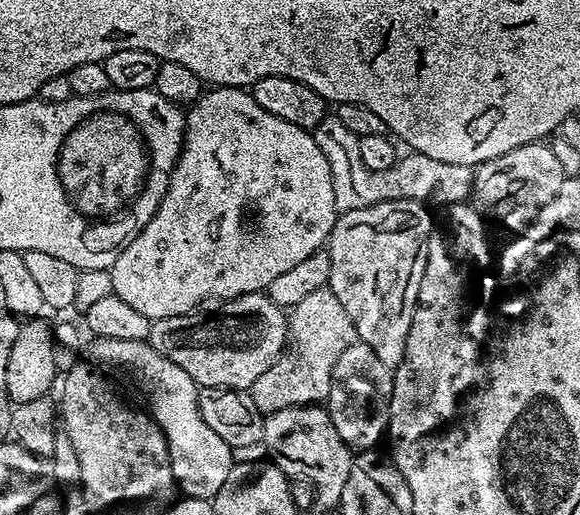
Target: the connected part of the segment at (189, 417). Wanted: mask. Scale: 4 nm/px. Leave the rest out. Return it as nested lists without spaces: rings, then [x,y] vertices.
[[[93,337],[93,342],[86,346],[88,354],[97,367],[113,366],[121,370],[128,378],[136,381],[142,397],[148,401],[147,413],[159,426],[168,445],[170,468],[176,481],[179,493],[190,498],[216,497],[218,488],[226,484],[226,476],[230,476],[234,465],[232,447],[210,428],[210,424],[202,416],[198,408],[200,395],[196,381],[178,364],[166,360],[162,352],[158,352],[149,342],[142,340],[116,340],[114,338]]]

